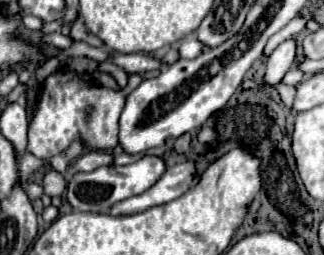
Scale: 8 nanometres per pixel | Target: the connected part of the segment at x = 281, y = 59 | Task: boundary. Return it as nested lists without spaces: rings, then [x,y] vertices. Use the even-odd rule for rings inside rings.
[[[289,38],[285,42],[281,42],[273,54],[267,60],[267,72],[265,72],[265,82],[269,86],[275,86],[281,82],[281,78],[285,76],[285,72],[293,66],[295,62],[295,52],[297,52],[297,42],[295,38]]]

